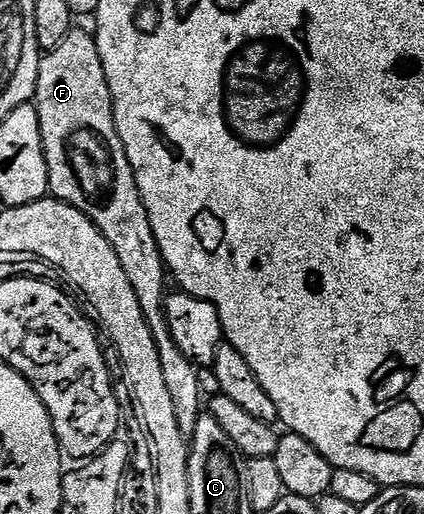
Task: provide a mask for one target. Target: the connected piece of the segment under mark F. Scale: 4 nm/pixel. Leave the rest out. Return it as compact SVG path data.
M75 28L57 50L42 57L41 63L45 65L45 70L39 68L37 87L41 89L41 102L36 107L39 124L45 122L45 131L41 135L49 173L49 194L58 202L79 208L79 212L86 214L97 225L111 248L115 248L123 264L123 272L127 272L127 280L131 280L131 288L135 288L135 296L139 296L139 308L143 308L143 316L155 336L155 348L159 348L159 365L163 367L163 381L167 384L167 393L171 395L171 404L175 404L175 420L179 424L179 432L186 440L191 440L203 413L201 378L197 375L200 373L193 361L179 352L179 344L175 344L165 319L167 267L161 258L161 249L155 240L155 232L151 228L151 220L147 216L147 208L141 199L133 169L127 160L127 152L113 123L113 97L111 92L105 94L107 76L97 51L97 39L92 33L84 34L81 28Z

